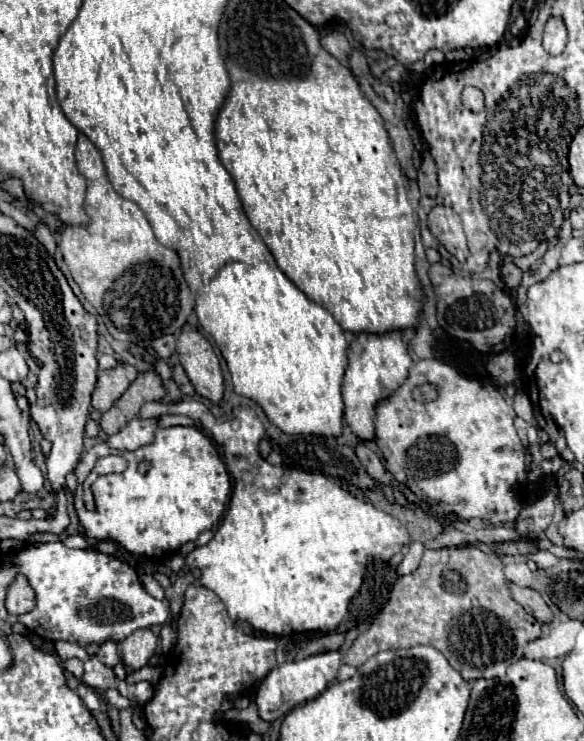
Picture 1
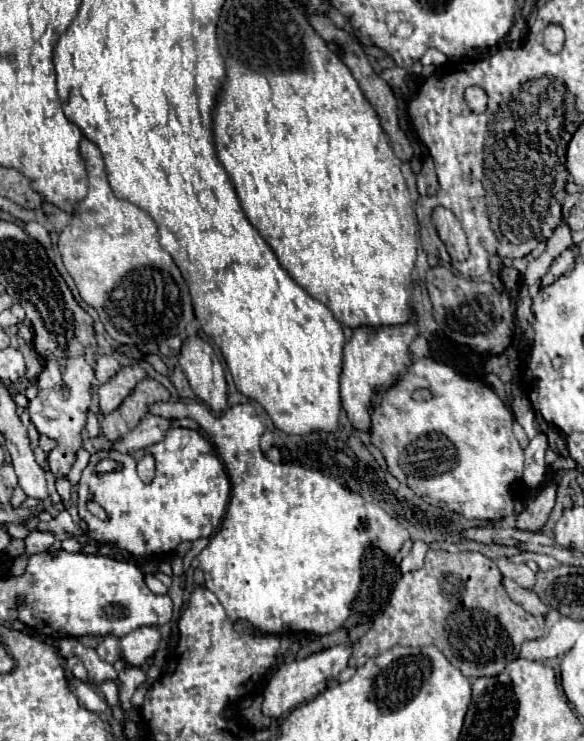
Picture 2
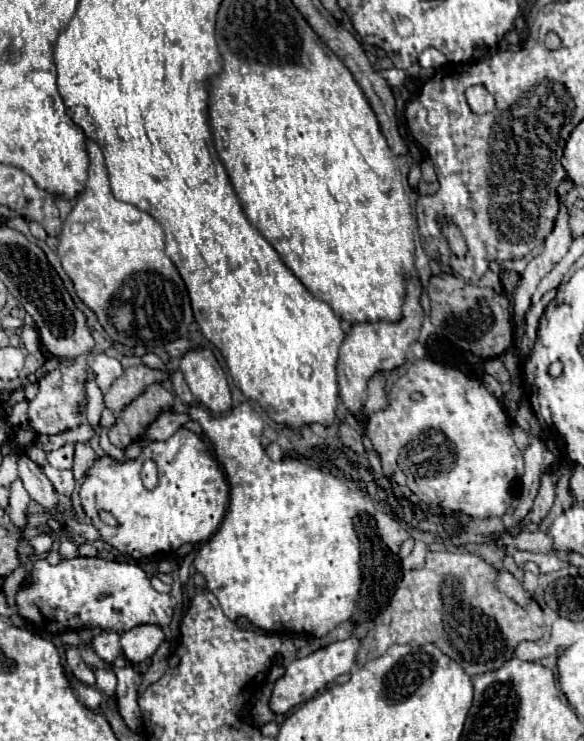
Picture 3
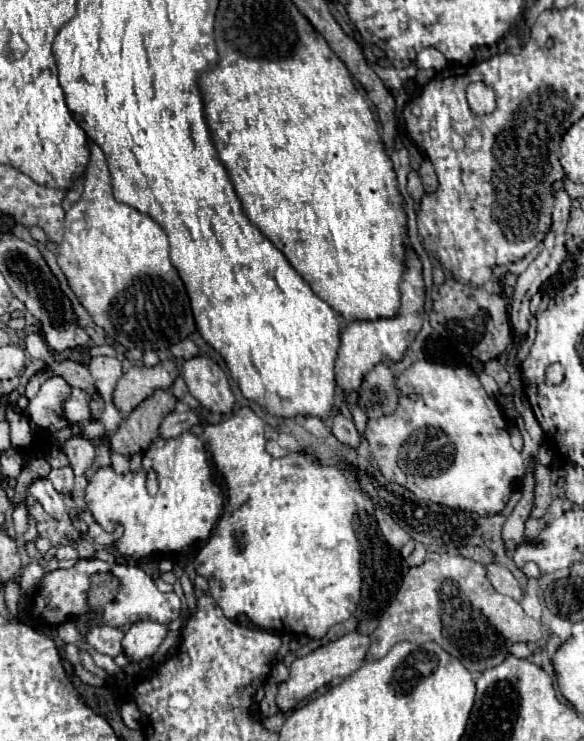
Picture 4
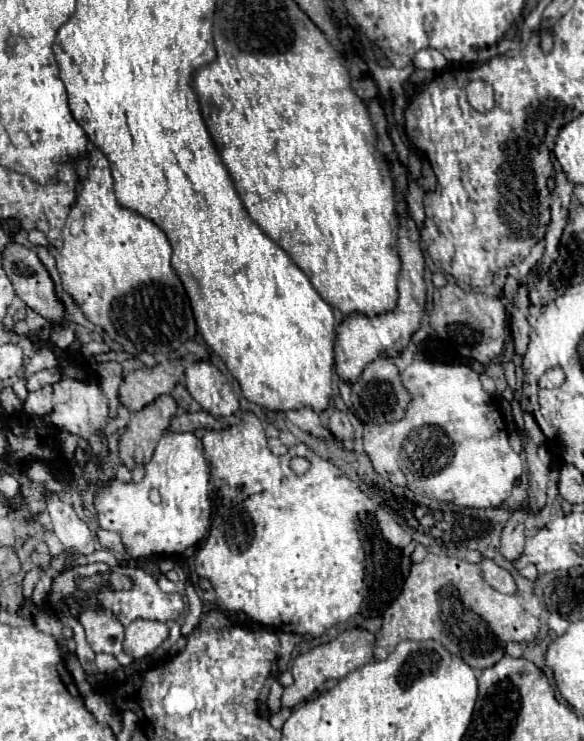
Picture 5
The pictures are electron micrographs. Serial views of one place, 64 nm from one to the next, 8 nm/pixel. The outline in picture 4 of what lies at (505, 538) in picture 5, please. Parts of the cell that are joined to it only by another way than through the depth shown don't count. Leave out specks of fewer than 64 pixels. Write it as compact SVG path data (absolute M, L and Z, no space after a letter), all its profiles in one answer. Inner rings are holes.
M532 462L530 468L526 472L526 480L524 480L524 492L522 498L518 502L518 506L512 510L512 514L506 518L504 526L502 526L502 540L506 546L506 552L516 550L524 540L524 522L530 516L530 508L532 508L532 490L534 490L534 478L532 478Z

